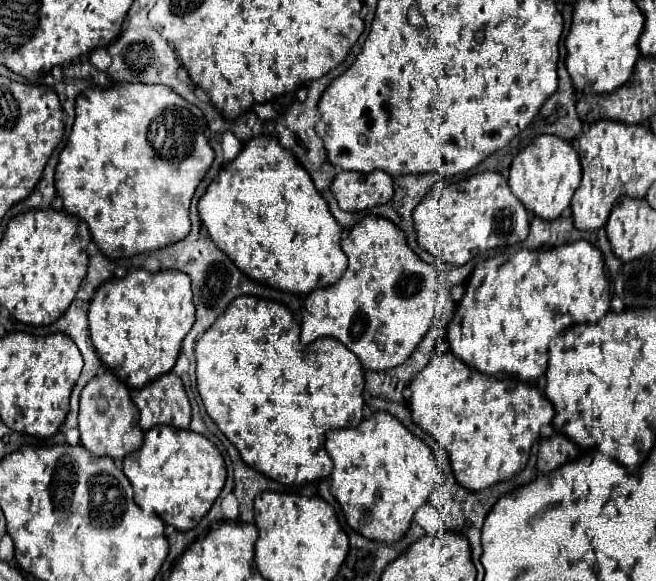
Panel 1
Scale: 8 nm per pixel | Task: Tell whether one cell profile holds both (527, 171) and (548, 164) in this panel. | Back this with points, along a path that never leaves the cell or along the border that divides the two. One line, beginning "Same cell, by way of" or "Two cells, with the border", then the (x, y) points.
Same cell, by way of (543, 174)

